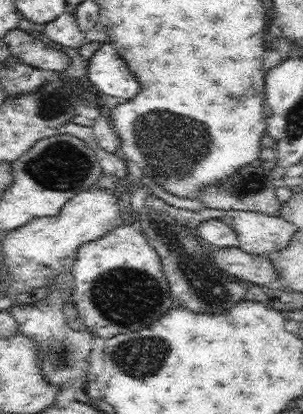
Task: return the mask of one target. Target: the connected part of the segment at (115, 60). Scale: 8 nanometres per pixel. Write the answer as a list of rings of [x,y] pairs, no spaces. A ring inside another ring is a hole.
[[[103,43],[88,63],[88,83],[111,97],[130,100],[137,95],[140,85],[130,72],[126,61],[110,43]]]

